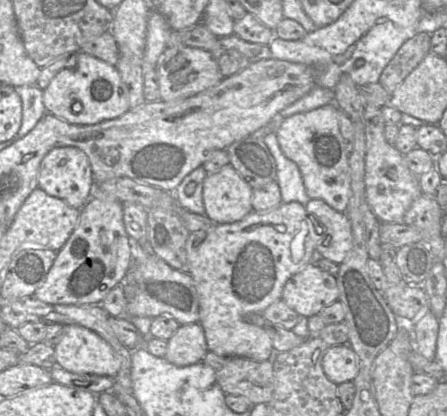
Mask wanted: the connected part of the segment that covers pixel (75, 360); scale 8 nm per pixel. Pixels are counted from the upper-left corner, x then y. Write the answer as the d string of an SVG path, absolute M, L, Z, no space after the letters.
M63 325L59 341L53 347L56 365L75 374L115 377L121 367L120 356L95 332L79 325Z

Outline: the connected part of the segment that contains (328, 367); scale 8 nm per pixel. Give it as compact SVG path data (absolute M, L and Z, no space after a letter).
M348 344L336 345L324 353L322 368L327 378L339 385L354 380L359 371L359 361Z

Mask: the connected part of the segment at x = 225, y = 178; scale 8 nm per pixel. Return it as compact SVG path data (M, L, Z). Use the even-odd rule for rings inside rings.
M230 165L208 173L203 180L205 215L216 224L241 220L253 209L252 188Z

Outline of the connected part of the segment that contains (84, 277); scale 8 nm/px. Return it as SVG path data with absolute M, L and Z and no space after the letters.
M92 196L33 297L47 304L100 305L109 291L122 284L133 260L134 243L125 231L122 203Z

